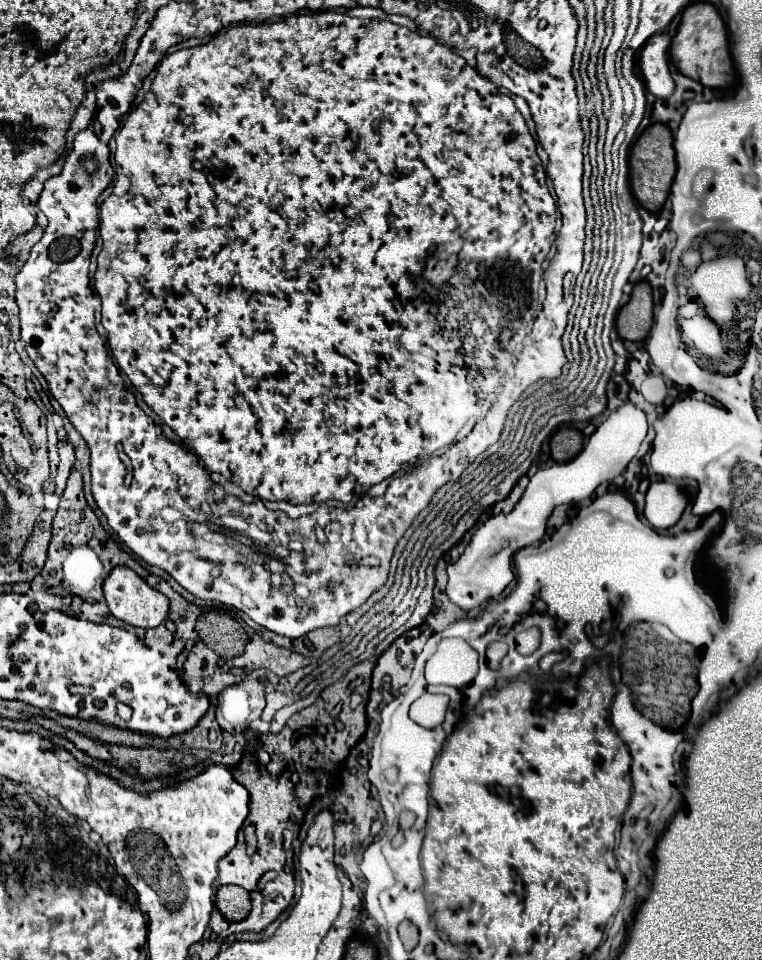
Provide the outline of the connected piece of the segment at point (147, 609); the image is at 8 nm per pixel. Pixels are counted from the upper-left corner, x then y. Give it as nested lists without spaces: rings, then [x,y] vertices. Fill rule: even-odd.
[[[114,567],[108,579],[104,581],[104,599],[108,603],[110,613],[134,627],[158,627],[166,615],[168,615],[168,599],[166,595],[154,591],[142,577],[138,577],[132,569],[128,567]]]

